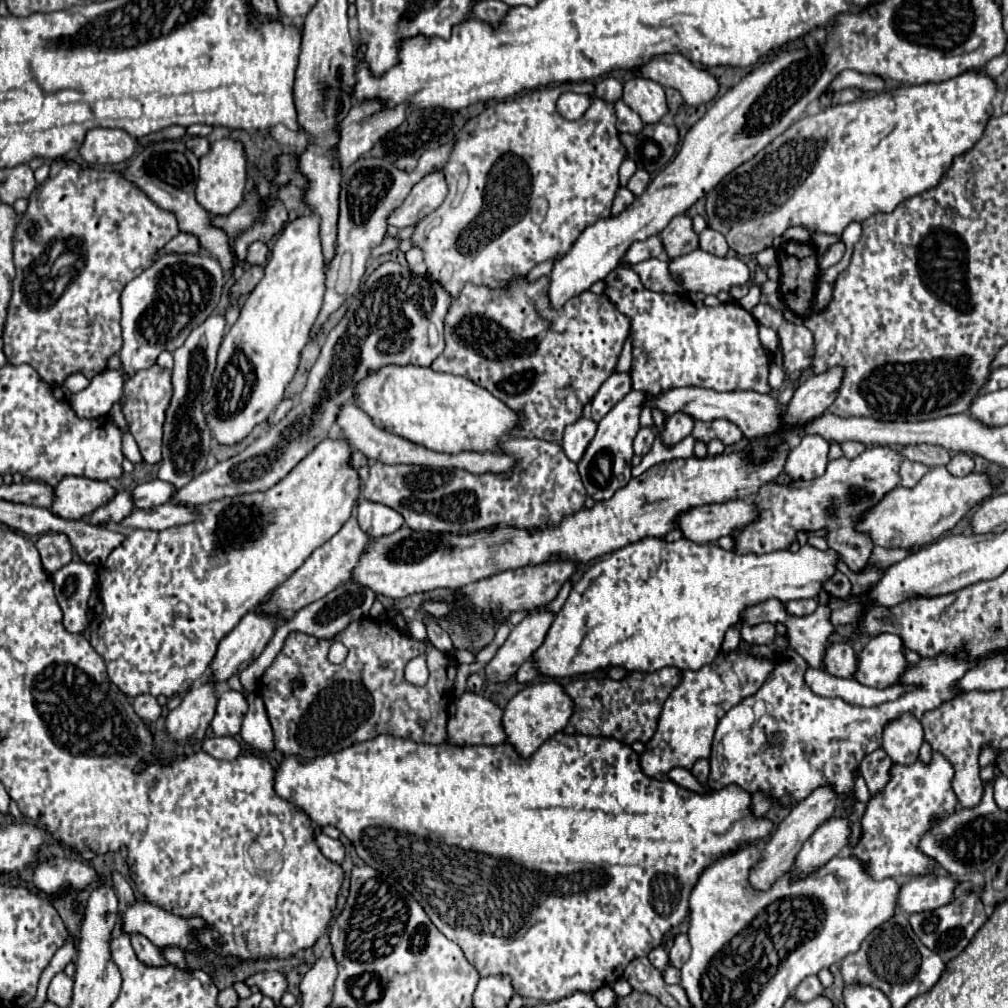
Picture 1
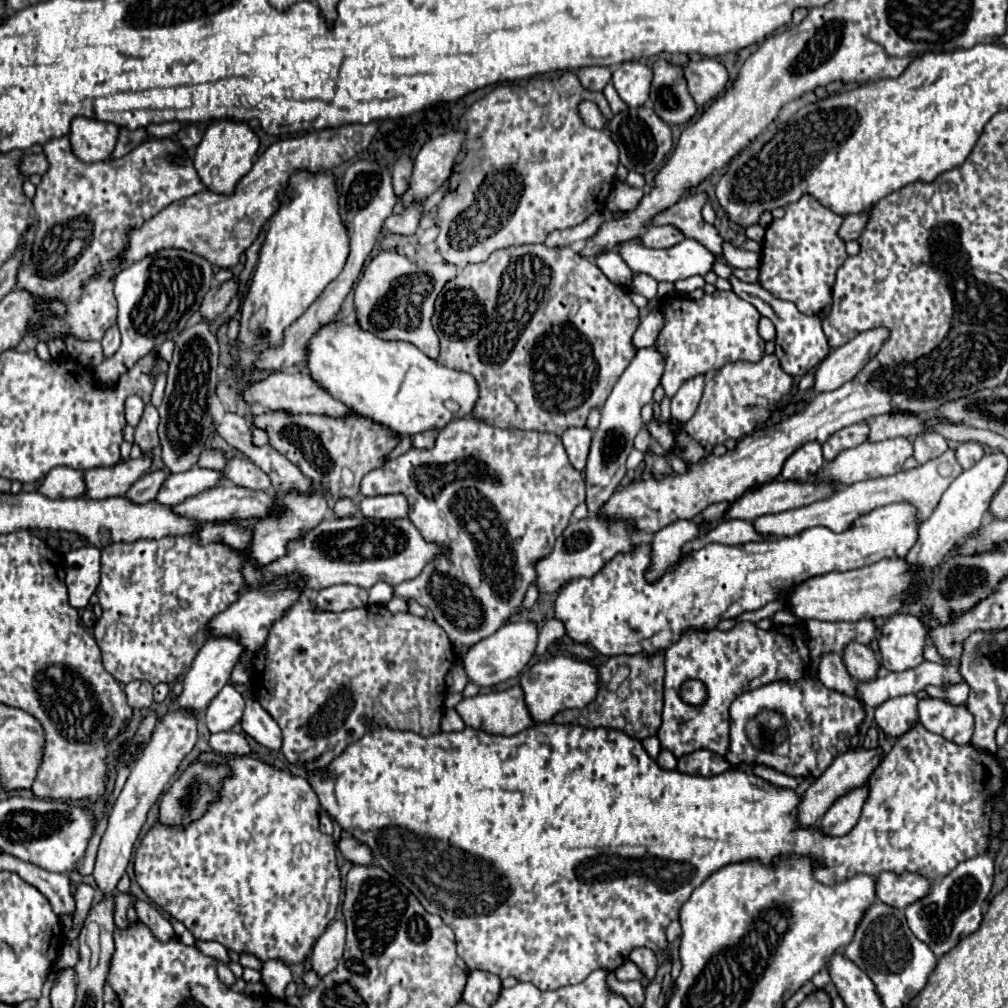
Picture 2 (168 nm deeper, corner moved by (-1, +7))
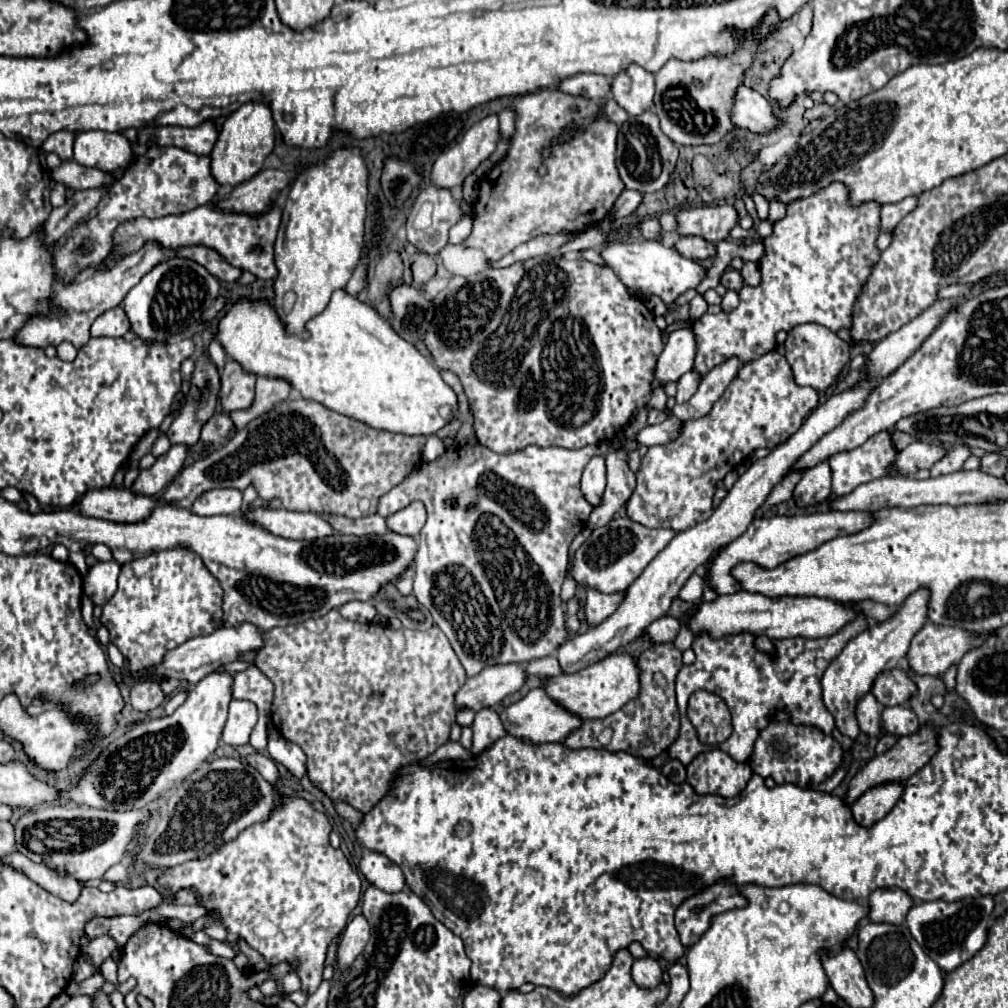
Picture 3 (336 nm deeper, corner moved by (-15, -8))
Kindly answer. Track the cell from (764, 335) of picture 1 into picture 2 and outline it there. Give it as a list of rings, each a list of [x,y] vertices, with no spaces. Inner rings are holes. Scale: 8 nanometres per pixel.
[[[760,318],[760,326],[758,326],[758,332],[760,336],[766,340],[766,342],[772,342],[776,338],[776,330],[772,326],[772,322],[768,318]]]

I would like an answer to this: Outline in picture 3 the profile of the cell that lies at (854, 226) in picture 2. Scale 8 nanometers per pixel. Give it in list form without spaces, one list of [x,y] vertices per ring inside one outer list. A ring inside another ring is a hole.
[[[906,197],[898,203],[888,203],[888,205],[882,205],[882,229],[894,229],[902,217],[906,217],[918,203],[918,197]]]

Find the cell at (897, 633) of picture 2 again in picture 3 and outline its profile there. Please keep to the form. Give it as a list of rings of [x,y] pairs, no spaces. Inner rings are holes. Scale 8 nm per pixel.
[[[926,621],[924,627],[914,635],[908,651],[908,663],[912,671],[920,675],[944,675],[950,665],[956,665],[962,655],[974,647],[980,647],[986,641],[986,635],[976,635],[972,631],[960,629],[960,627],[948,627],[948,625],[936,625],[932,621]]]

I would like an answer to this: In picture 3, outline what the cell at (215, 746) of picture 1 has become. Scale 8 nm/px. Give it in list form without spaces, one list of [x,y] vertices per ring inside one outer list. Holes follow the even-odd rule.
[[[254,753],[246,759],[248,763],[252,763],[252,767],[256,767],[260,771],[260,775],[268,781],[268,783],[276,783],[278,781],[278,769],[276,763],[272,759],[268,759],[264,753]]]

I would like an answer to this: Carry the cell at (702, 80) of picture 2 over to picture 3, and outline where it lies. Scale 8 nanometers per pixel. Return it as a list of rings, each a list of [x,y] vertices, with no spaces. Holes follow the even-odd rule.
[[[746,85],[738,87],[736,91],[732,121],[734,125],[756,135],[772,133],[774,129],[780,129],[784,125],[784,121],[774,113],[772,101]]]

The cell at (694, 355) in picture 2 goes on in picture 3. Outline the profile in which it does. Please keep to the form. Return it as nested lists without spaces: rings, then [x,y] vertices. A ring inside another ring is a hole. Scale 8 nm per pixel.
[[[830,183],[828,187],[812,193],[810,197],[796,199],[786,205],[786,217],[776,221],[772,235],[766,237],[764,255],[758,263],[762,281],[756,287],[744,285],[740,291],[740,305],[730,313],[710,315],[704,313],[694,321],[694,333],[698,343],[694,369],[702,375],[708,373],[716,363],[728,359],[728,355],[740,355],[740,361],[752,361],[774,349],[774,335],[778,331],[790,331],[802,323],[818,323],[830,331],[840,331],[852,327],[852,307],[866,285],[874,265],[880,259],[876,239],[880,235],[880,203],[870,201],[862,205],[852,205],[848,199],[848,187],[844,183]]]

